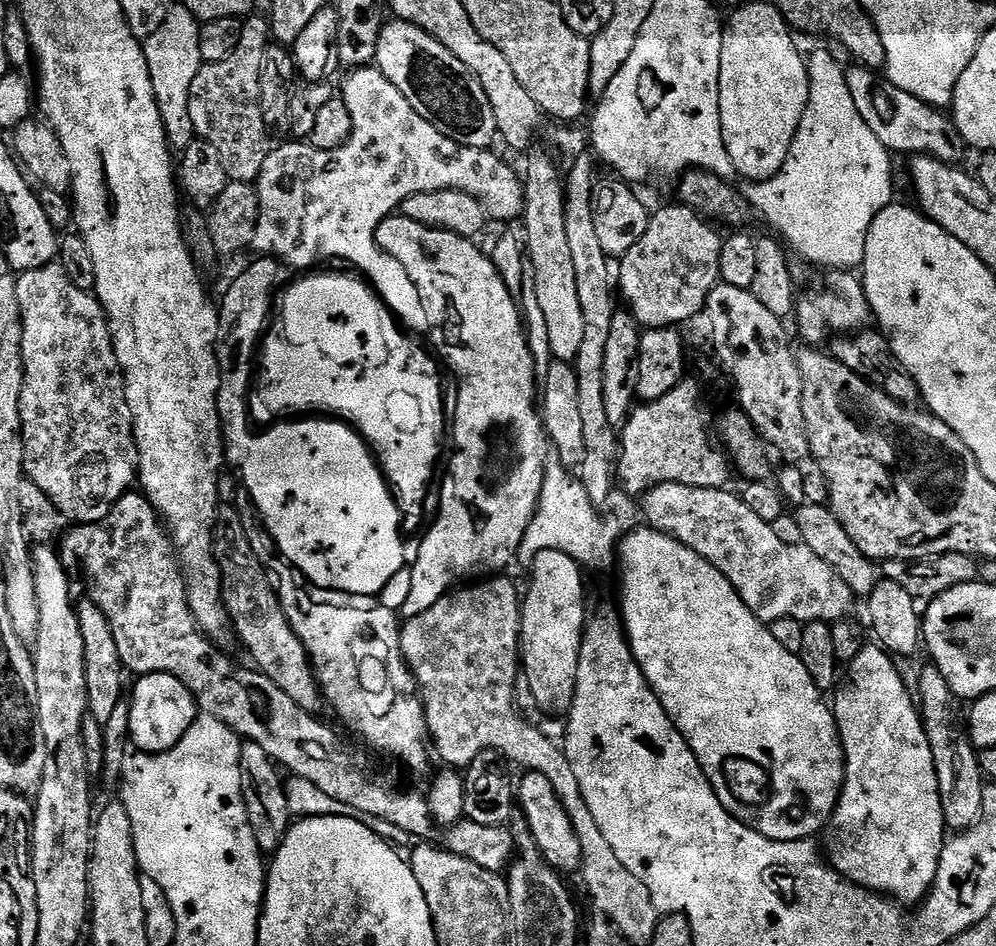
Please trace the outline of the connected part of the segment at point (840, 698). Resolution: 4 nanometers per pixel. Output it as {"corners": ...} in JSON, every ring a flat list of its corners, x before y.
{"corners":[[865,643,858,658,847,665,846,675,835,689,834,715,845,758,844,789,840,791,840,801,823,833,822,844,828,863,845,880,879,892,901,906,916,906,936,881,946,839,946,825,942,798,938,794,934,754,926,738,924,721,920,719,917,701,913,693,912,696,908,693,895,663,897,661,879,643]]}

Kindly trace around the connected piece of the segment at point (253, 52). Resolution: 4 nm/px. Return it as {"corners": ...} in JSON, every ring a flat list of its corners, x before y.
{"corners":[[249,15,244,20,242,42,238,42,234,54,230,54,226,62,201,64,198,78,194,78,194,86,190,86,190,122,194,122,197,137,218,149,229,181,237,184,252,184,256,181,262,174,262,166,266,166,270,151,270,133,262,118,262,106,259,105,259,75,263,72,263,59,270,45,270,24,265,17,263,20,256,15]]}

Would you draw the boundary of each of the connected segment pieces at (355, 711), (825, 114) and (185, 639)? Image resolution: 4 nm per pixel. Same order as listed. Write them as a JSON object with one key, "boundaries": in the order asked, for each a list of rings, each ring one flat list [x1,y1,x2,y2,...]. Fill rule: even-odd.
{"boundaries":[[[288,584,278,592,280,605,298,638,304,643,312,669,316,671,316,680,322,685,322,696,332,703,340,720,352,732,357,732,366,743,396,760,401,760,408,768,420,772,428,764,430,756,430,738,428,726,424,718,424,702,418,695,416,679,412,677,411,668,404,671,404,682,400,688,400,696,404,696,404,708,396,714,388,716,370,714,368,698,364,694,364,684,356,676,350,642,362,642,370,638,374,632,390,630,390,638,394,638,394,646,400,646,400,629,402,620,395,611,381,606,375,608,343,608,340,604,319,604,312,596,307,596,300,588]],[[820,48,813,56,807,57,806,63,810,94,806,110,802,114,802,122,798,122,798,134,794,134,790,154,786,162,782,162,782,170,778,170,776,176,749,183,742,195,747,207,751,211,753,208,773,228,771,231,802,259,817,264,823,270,856,270,864,263,866,238,874,218,894,200,894,156,886,146,882,146,882,142,878,142,878,137,870,131,870,126,862,122,862,114,858,114,858,106,854,104,850,86,846,86,845,65,840,64,839,58]],[[130,490,102,518,93,524,76,524,63,533,64,550,62,560,65,565,80,564,88,584,92,587,90,599,106,614,110,622,110,630,114,630,114,638,118,642,118,654,125,669,129,673,136,672,137,677,150,674,170,674,190,690,196,699,200,712,218,718,218,722,226,722,230,730,234,730,241,741,257,743,266,750,271,760,281,769,289,768,291,775,314,783,318,789,335,801,354,806,365,814,374,814,394,823,406,830,409,838,424,842,438,831,438,825,432,819,432,811,428,805,427,795,421,792,403,792,396,788,392,780,384,776,372,776,364,760,356,752,347,752,340,745,340,740,313,713,302,710,294,698,289,698,284,691,278,690,270,678,266,678,259,670,252,672,236,672,232,660,224,652,216,652,211,639,198,630,196,618,188,604,188,581,184,578,184,569,180,566,180,558,172,546,172,538,165,525,156,513,156,508,149,502,143,491]]]}

